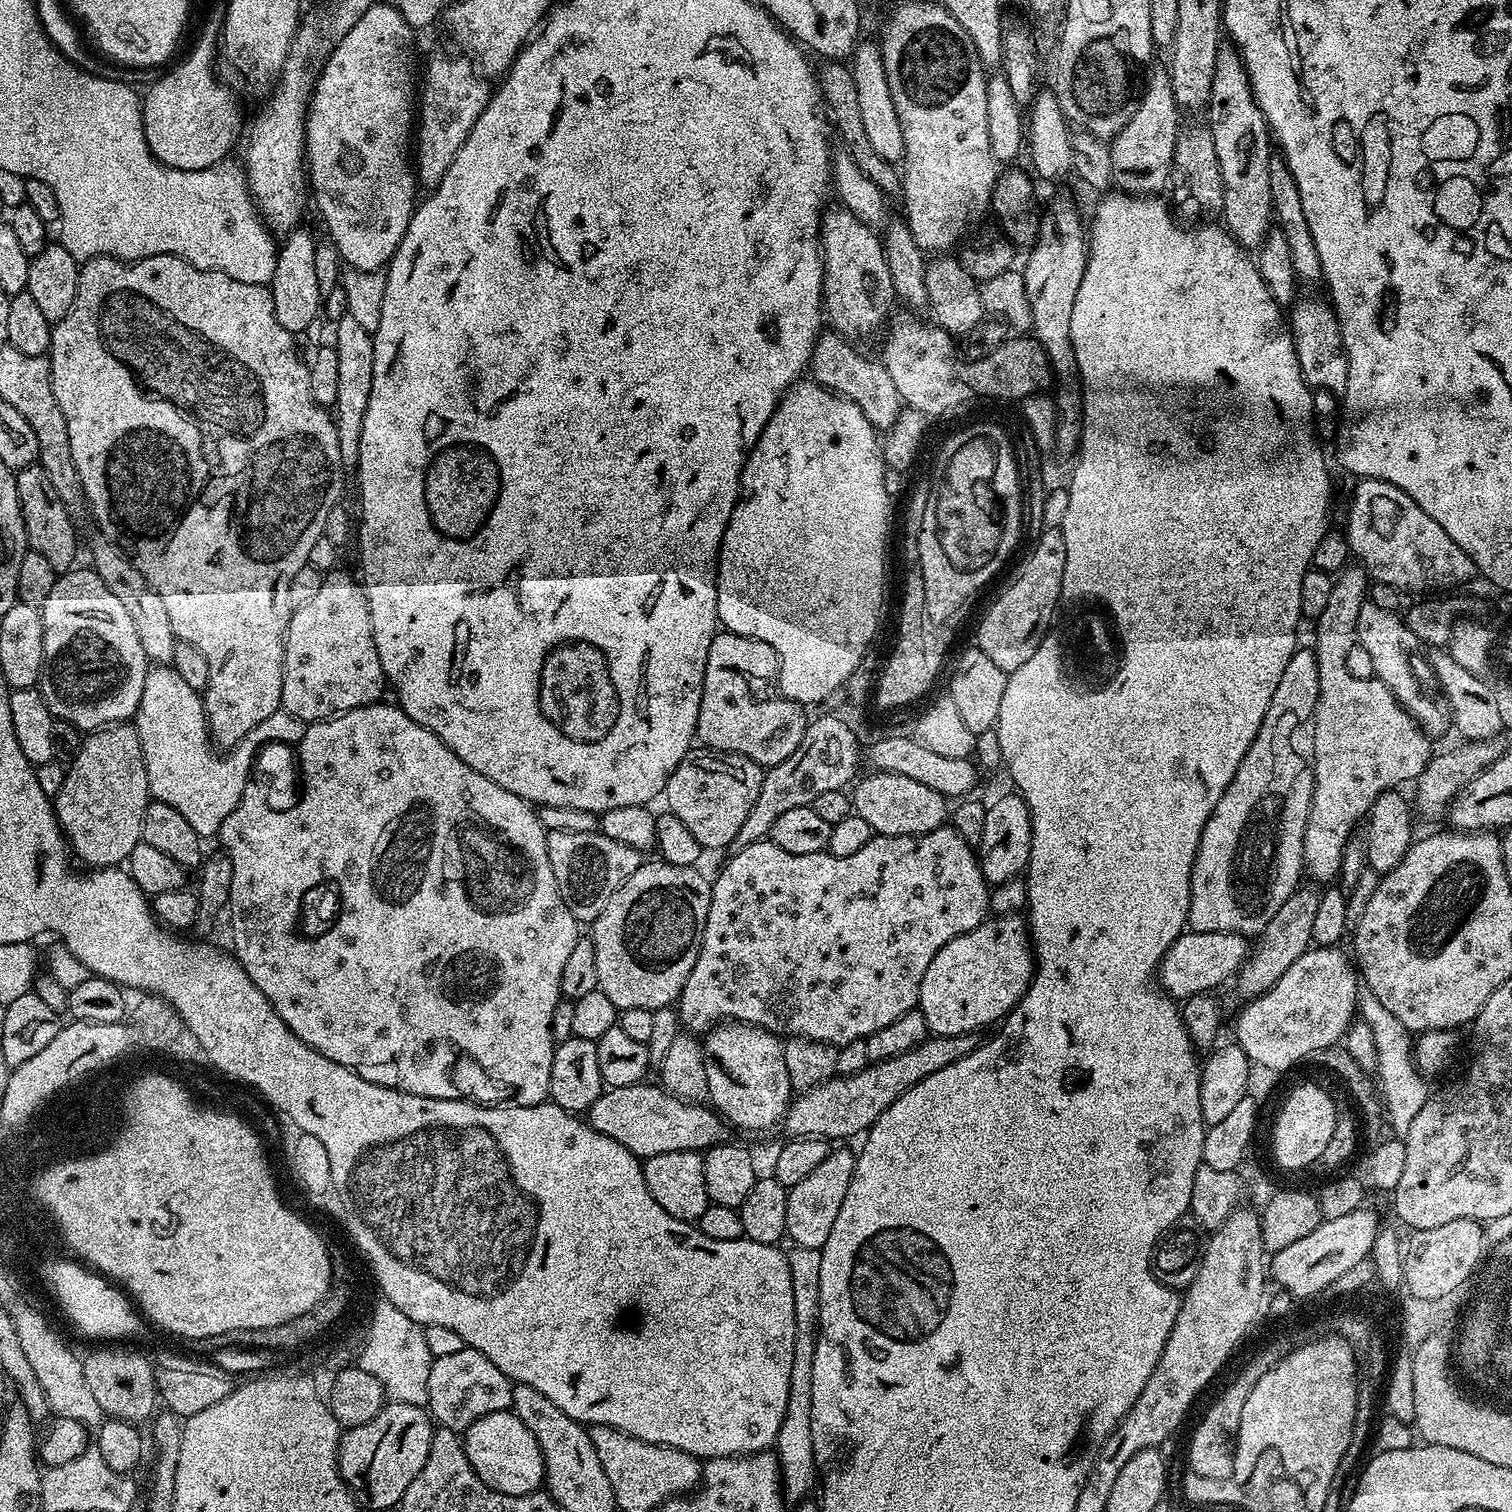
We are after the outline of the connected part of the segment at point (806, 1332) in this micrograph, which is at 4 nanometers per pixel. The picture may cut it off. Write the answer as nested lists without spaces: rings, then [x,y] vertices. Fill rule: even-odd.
[[[789,1247],[786,1255],[790,1266],[790,1286],[794,1286],[794,1370],[790,1370],[790,1398],[786,1401],[786,1418],[782,1418],[782,1426],[778,1430],[778,1438],[774,1445],[777,1459],[780,1461],[780,1478],[784,1495],[789,1501],[799,1502],[809,1495],[812,1487],[818,1484],[818,1469],[814,1454],[814,1430],[812,1429],[812,1411],[814,1410],[814,1350],[816,1337],[820,1330],[820,1291],[819,1275],[822,1270],[822,1254],[819,1248]]]

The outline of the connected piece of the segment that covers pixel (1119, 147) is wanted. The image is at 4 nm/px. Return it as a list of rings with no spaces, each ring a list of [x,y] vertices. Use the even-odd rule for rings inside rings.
[[[1167,71],[1154,72],[1147,77],[1146,91],[1139,101],[1136,113],[1130,118],[1130,122],[1126,122],[1126,126],[1122,126],[1119,134],[1112,137],[1108,149],[1108,156],[1113,162],[1112,179],[1115,187],[1127,192],[1129,196],[1159,193],[1159,188],[1167,182],[1168,175],[1174,172],[1172,159],[1176,138],[1182,131],[1181,113],[1177,109],[1172,79],[1168,77]]]

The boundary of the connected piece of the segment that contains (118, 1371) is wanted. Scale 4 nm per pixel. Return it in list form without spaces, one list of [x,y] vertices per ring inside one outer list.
[[[130,1346],[93,1347],[96,1349],[83,1357],[84,1373],[105,1417],[140,1426],[143,1420],[151,1421],[158,1408],[156,1374],[152,1360],[148,1361],[142,1353],[126,1347]]]

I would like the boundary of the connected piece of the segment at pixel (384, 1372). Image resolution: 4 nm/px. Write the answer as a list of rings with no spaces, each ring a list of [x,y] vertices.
[[[383,1298],[377,1299],[376,1309],[367,1321],[370,1326],[368,1349],[362,1350],[358,1357],[358,1367],[366,1370],[366,1374],[374,1374],[378,1382],[382,1382],[385,1393],[393,1401],[401,1404],[428,1403],[428,1383],[430,1382],[430,1366],[433,1359],[430,1346],[426,1346],[424,1328],[416,1324],[398,1306],[394,1306]]]

